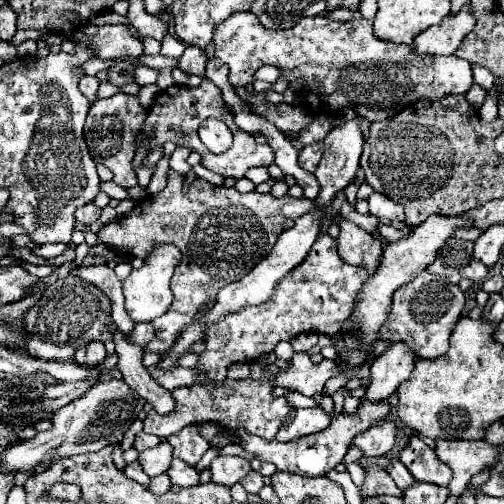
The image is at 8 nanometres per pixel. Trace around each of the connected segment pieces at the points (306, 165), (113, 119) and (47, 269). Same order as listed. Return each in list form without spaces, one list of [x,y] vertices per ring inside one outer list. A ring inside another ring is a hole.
[[[317,142],[317,144],[311,144],[311,146],[305,146],[299,150],[299,166],[303,166],[303,170],[307,172],[315,172],[315,166],[319,164],[319,158],[323,154],[323,142]]]
[[[115,94],[111,98],[99,98],[85,120],[85,142],[89,146],[89,152],[97,164],[105,164],[113,174],[113,182],[131,188],[137,186],[137,176],[133,172],[133,156],[135,156],[135,138],[139,136],[139,130],[143,128],[145,108],[139,104],[135,96],[127,94]]]
[[[21,262],[23,268],[29,270],[29,274],[33,276],[39,276],[39,278],[45,278],[45,276],[51,276],[55,272],[55,266],[33,266],[33,264],[27,264],[27,262]]]

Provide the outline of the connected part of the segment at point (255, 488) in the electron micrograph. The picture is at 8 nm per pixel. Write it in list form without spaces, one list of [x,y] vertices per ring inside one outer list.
[[[251,470],[245,478],[239,480],[239,484],[249,492],[249,494],[259,494],[259,490],[263,488],[263,476],[255,470]]]

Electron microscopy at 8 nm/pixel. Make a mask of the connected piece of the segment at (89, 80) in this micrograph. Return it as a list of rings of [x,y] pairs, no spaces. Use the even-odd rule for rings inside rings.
[[[83,76],[81,78],[81,82],[79,82],[79,90],[87,96],[87,100],[93,104],[95,100],[97,100],[97,84],[99,84],[99,80],[95,78],[95,76]]]

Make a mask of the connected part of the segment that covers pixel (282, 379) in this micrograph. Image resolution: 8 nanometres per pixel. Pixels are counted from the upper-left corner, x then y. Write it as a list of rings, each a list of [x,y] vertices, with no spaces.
[[[299,352],[291,358],[291,366],[283,368],[283,374],[275,378],[275,386],[299,390],[305,396],[321,394],[325,382],[335,376],[337,360],[321,360],[319,364],[313,364],[309,354]]]

